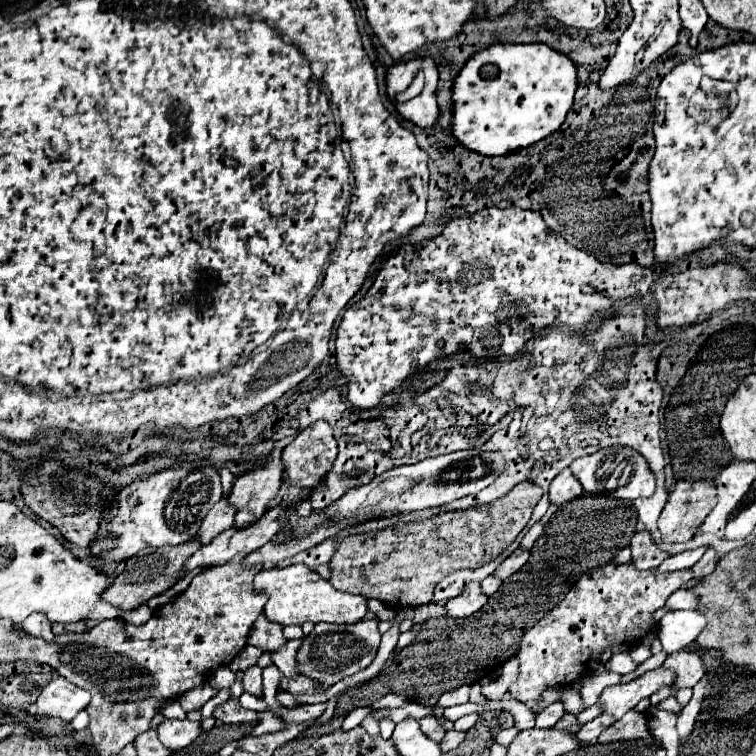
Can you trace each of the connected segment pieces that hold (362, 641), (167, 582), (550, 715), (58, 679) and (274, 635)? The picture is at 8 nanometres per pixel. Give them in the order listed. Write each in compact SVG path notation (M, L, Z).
M360 620L356 624L326 624L318 622L314 630L304 636L302 646L296 652L296 672L312 678L320 684L322 690L332 688L336 682L340 682L346 676L352 676L364 668L368 668L378 652L380 644L380 632L378 632L378 620Z
M196 538L196 540L188 540L184 544L178 544L178 546L146 548L142 552L138 552L136 556L132 556L132 558L126 560L124 570L114 578L112 586L104 594L104 600L108 600L110 604L116 604L118 608L124 608L124 610L130 610L130 608L136 608L138 604L148 602L152 596L156 596L160 592L166 592L168 588L172 588L178 582L186 560L198 548L202 548L202 542Z
M560 702L550 704L542 712L536 714L536 728L552 728L564 716L564 708Z
M52 674L52 680L42 688L34 714L38 718L60 718L64 724L70 724L80 710L90 704L90 694L60 674Z
M260 614L258 620L254 622L252 630L250 630L248 644L256 646L260 650L278 650L280 646L286 644L286 638L282 634L280 624L274 624L264 614Z

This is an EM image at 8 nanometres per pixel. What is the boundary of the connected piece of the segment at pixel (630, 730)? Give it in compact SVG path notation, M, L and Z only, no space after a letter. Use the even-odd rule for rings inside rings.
M628 710L614 726L600 734L598 742L618 742L618 740L636 740L636 738L650 738L646 726L646 714L636 710Z

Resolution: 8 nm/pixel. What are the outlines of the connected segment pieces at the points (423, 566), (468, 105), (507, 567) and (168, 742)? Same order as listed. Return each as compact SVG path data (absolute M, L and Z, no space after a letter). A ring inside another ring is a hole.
M524 480L490 504L440 512L420 522L398 522L364 534L350 534L338 544L328 564L332 572L330 582L338 590L378 598L388 606L396 604L396 608L402 608L402 604L414 604L414 608L428 604L432 602L436 584L444 576L462 568L474 570L502 554L524 530L542 494L538 484Z
M492 44L484 50L478 50L470 56L464 64L460 74L454 78L452 86L452 134L454 138L468 150L478 152L482 156L504 156L514 150L526 148L536 144L538 140L546 138L548 134L556 132L568 110L574 102L574 92L578 88L576 72L572 62L564 56L554 52L546 44ZM560 98L560 118L552 118L552 106ZM534 100L540 104L540 110L528 110Z
M522 548L514 550L514 552L496 568L494 576L498 576L500 580L506 580L508 576L512 576L514 572L518 572L518 570L528 562L528 556L530 556L528 550L522 550Z
M186 718L186 720L164 720L156 730L158 730L160 742L166 748L180 750L180 748L186 748L188 744L192 744L200 736L202 726L200 726L200 722L190 722Z

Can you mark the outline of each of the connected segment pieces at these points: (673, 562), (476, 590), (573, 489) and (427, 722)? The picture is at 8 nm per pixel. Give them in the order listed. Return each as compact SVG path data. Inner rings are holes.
M700 546L700 548L684 550L684 552L676 554L676 556L670 556L658 566L658 572L666 572L666 570L672 572L672 570L682 570L682 568L692 568L704 556L706 550L708 550L708 546Z
M470 582L460 596L448 600L446 610L448 610L448 616L462 618L478 612L486 602L488 602L488 596L482 592L480 582Z
M564 468L550 484L550 502L552 504L564 504L584 492L580 480L570 472L570 468Z
M426 716L426 718L422 718L420 720L420 728L422 728L422 732L426 734L426 736L430 736L432 740L442 740L444 738L444 734L446 734L446 730L444 730L444 726L438 722L438 718L434 718L434 716Z

